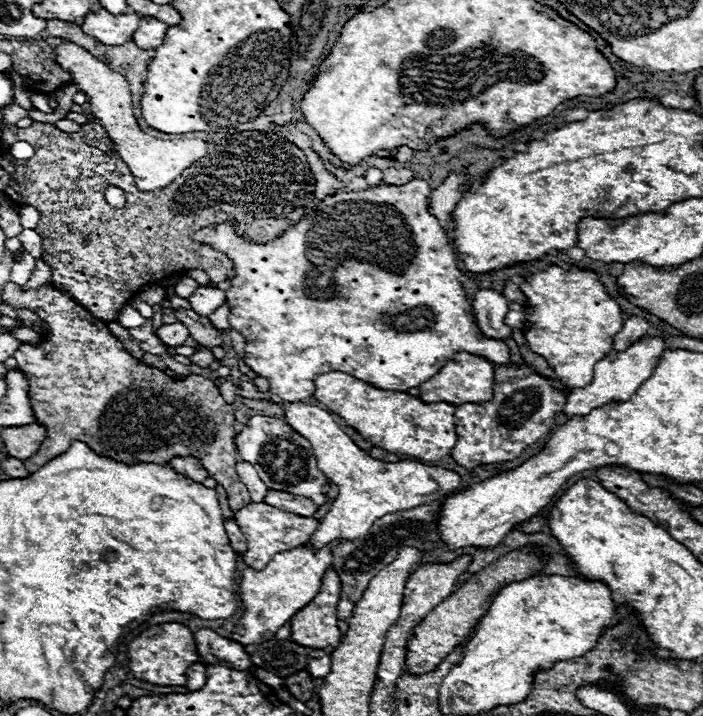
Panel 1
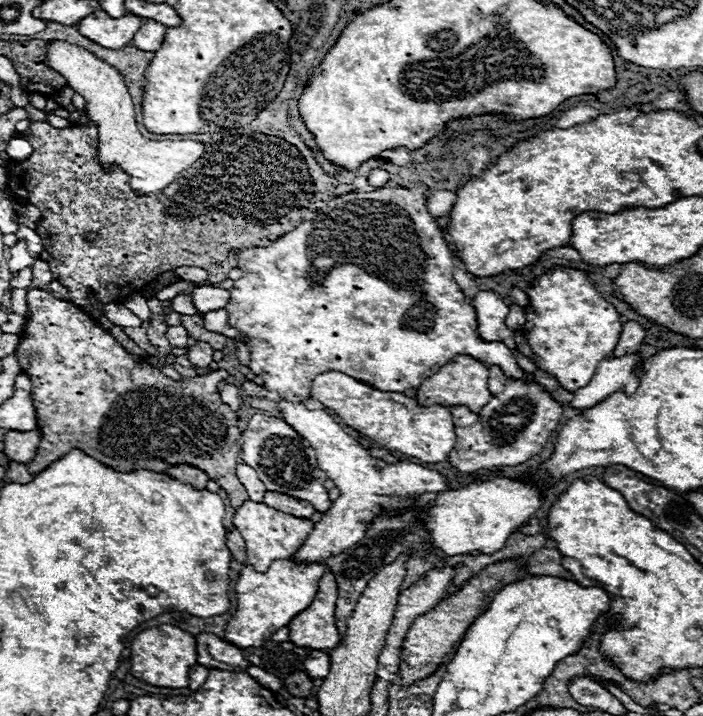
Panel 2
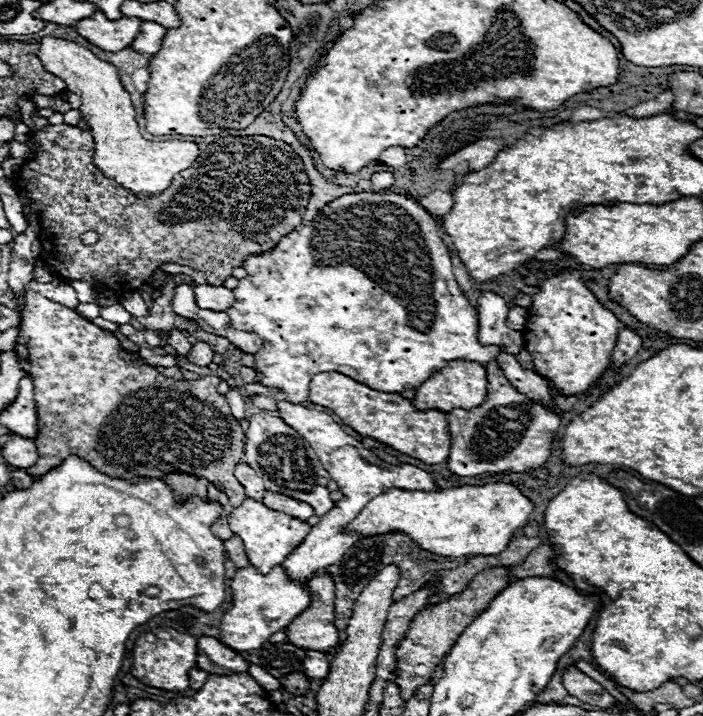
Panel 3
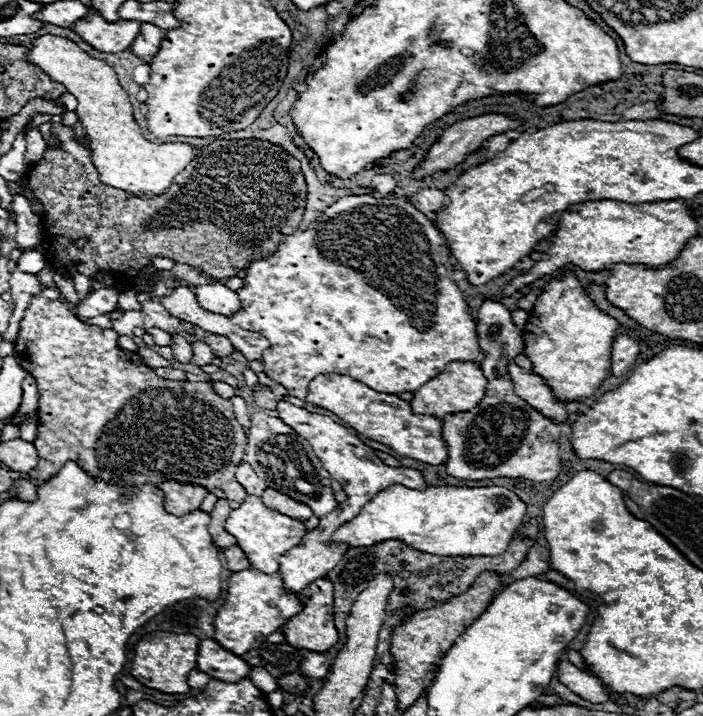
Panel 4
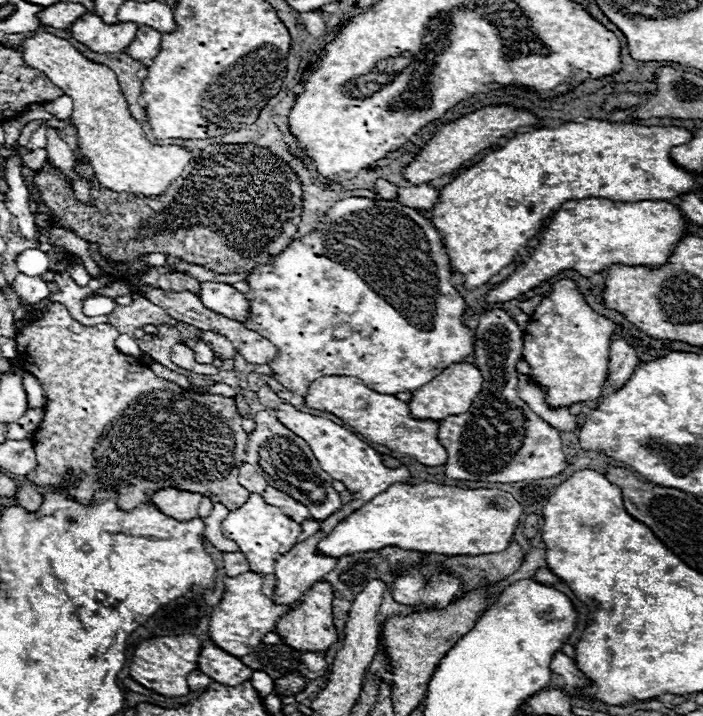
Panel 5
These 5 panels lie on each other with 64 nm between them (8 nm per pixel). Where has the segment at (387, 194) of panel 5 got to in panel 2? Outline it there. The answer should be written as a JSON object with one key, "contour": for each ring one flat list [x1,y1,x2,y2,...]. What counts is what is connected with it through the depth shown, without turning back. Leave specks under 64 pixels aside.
{"contour":[[380,168,372,170,372,172,370,172,370,176,368,176,368,184,370,184,370,186,374,186,374,188,384,186,388,180,390,180,390,174,388,174,386,170,380,170]]}

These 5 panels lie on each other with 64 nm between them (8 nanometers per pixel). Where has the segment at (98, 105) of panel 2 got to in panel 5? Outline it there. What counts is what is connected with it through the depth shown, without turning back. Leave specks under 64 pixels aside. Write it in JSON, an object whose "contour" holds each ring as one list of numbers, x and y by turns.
{"contour":[[46,32,36,34,22,42,20,52,28,66,42,70,74,100,72,124,78,128,78,152,88,158,96,180,100,180,104,188,130,192,134,196,160,196,192,160,190,150,184,150,182,146,150,144,128,110,114,70,84,58,68,40]]}

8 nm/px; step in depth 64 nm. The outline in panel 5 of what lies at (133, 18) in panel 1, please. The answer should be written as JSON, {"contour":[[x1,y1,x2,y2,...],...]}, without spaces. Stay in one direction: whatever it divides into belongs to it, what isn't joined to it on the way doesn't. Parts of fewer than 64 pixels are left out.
{"contour":[[94,12,84,14,70,26,70,32,82,44,88,44,90,50,100,54,116,54,128,48,134,40,138,28,136,24,104,24]]}

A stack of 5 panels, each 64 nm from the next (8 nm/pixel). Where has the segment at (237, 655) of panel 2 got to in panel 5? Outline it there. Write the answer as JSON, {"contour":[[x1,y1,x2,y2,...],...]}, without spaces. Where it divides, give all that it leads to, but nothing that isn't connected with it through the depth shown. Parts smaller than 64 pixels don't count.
{"contour":[[212,640,202,642,198,670,224,686,236,686,250,680,252,670,240,662,240,658,224,652]]}

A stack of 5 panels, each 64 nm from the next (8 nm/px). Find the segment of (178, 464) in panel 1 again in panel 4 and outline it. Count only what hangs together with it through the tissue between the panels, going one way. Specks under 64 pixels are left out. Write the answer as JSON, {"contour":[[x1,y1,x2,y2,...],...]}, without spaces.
{"contour":[[166,480,160,484,164,496,166,496,166,510,170,514,186,514,192,512,194,508,200,508,202,500,206,498,208,490,194,486,194,484,180,484,176,480]]}

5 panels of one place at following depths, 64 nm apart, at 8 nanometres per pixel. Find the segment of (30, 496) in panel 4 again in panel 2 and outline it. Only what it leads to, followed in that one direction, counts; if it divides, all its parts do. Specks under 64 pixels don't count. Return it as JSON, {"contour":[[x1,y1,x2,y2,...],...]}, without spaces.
{"contour":[[10,462,8,464,8,470,6,470,6,476,12,480,12,482,20,482,20,484,28,484,32,480,32,474,26,470,24,464,20,462]]}

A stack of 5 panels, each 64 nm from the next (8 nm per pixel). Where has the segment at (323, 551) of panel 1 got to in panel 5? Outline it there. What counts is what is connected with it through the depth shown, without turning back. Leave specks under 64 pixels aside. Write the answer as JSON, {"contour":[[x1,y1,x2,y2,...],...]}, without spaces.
{"contour":[[244,572,236,578,226,578,224,584,226,584,226,592,220,606,216,606,216,610,210,616,208,632,210,632,210,640,216,646,220,646,222,650,230,652,236,658,242,658,262,642,264,634,274,632,278,620,288,614,290,606,274,602,274,588,276,588,274,574,260,576,256,572]]}

